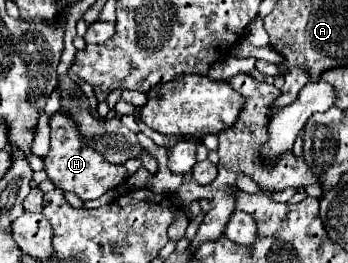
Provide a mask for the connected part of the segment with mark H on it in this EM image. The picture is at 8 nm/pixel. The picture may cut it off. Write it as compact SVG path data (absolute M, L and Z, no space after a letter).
M58 110L50 116L50 152L44 156L44 170L48 174L48 180L56 188L64 192L74 192L82 202L100 198L108 190L120 186L130 176L130 172L124 166L110 164L94 148L80 142L78 124L74 124L74 120L66 116L64 110Z

